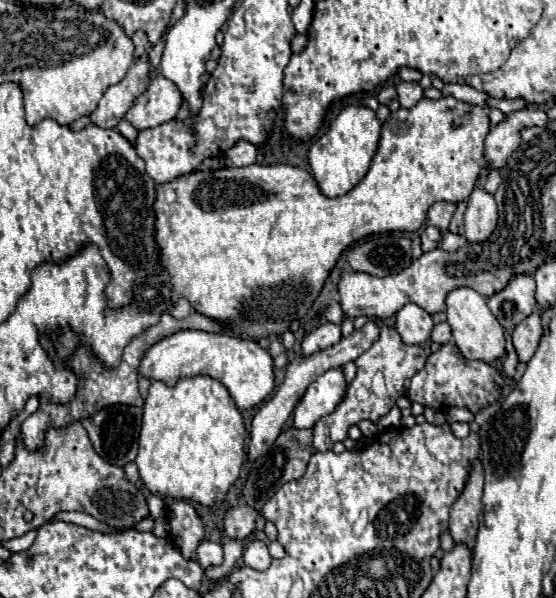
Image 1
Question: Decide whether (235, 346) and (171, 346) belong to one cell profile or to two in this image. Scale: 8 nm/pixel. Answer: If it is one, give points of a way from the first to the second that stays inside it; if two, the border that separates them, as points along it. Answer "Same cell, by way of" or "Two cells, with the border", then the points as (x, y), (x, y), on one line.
Same cell, by way of (182, 346)

